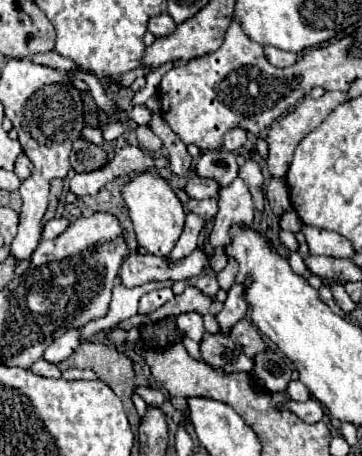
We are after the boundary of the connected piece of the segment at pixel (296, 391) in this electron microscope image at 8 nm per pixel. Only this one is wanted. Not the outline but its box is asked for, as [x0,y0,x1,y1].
[287,381,311,401]

